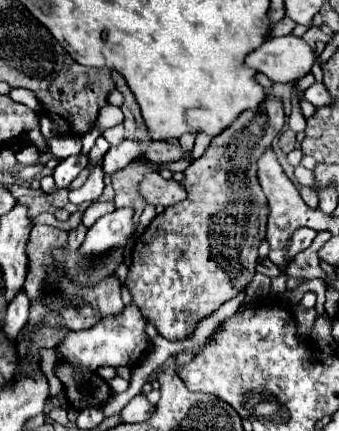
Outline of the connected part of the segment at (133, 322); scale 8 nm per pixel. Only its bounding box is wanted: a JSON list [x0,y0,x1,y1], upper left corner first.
[54,302,150,374]

